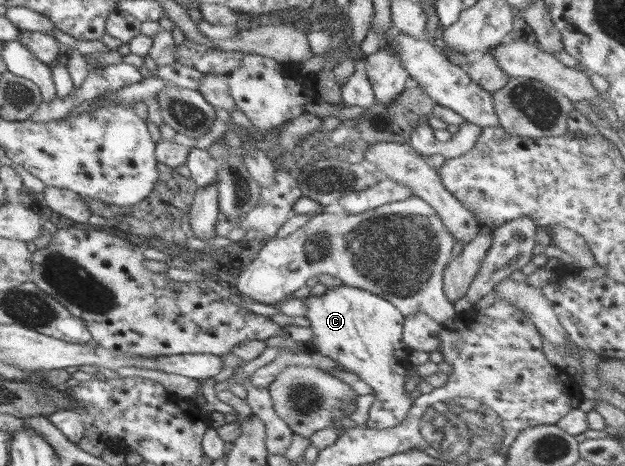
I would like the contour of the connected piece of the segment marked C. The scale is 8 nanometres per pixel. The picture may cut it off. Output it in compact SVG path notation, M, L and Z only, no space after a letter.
M345 284L334 290L327 289L318 298L306 302L305 307L305 317L315 335L310 342L317 348L316 352L339 362L373 388L375 401L365 426L400 430L414 402L403 388L408 380L410 352L401 340L404 324L401 312L381 296Z

